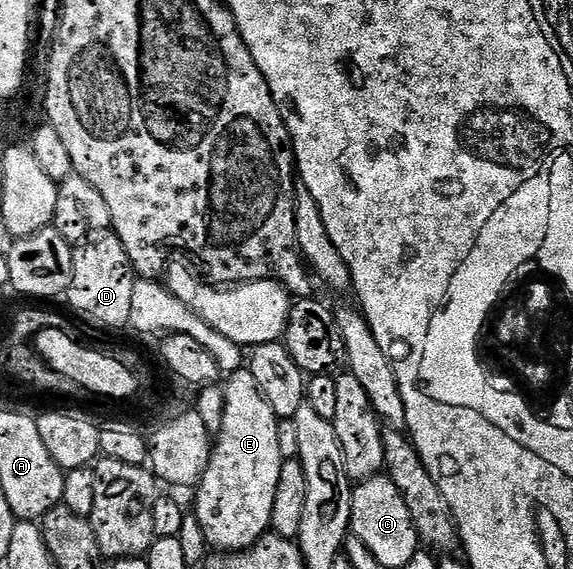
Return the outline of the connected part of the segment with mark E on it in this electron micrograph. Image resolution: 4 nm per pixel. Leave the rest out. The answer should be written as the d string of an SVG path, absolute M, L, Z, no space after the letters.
M242 366L237 372L228 373L226 380L223 384L225 409L221 431L216 433L215 443L209 454L209 465L201 475L201 483L195 488L195 493L197 492L195 515L203 526L206 541L214 549L223 552L244 552L271 528L271 506L275 506L275 486L279 486L282 462L277 429L279 418L271 410L267 398L259 390L259 382L255 382L255 374L251 374L248 367Z

